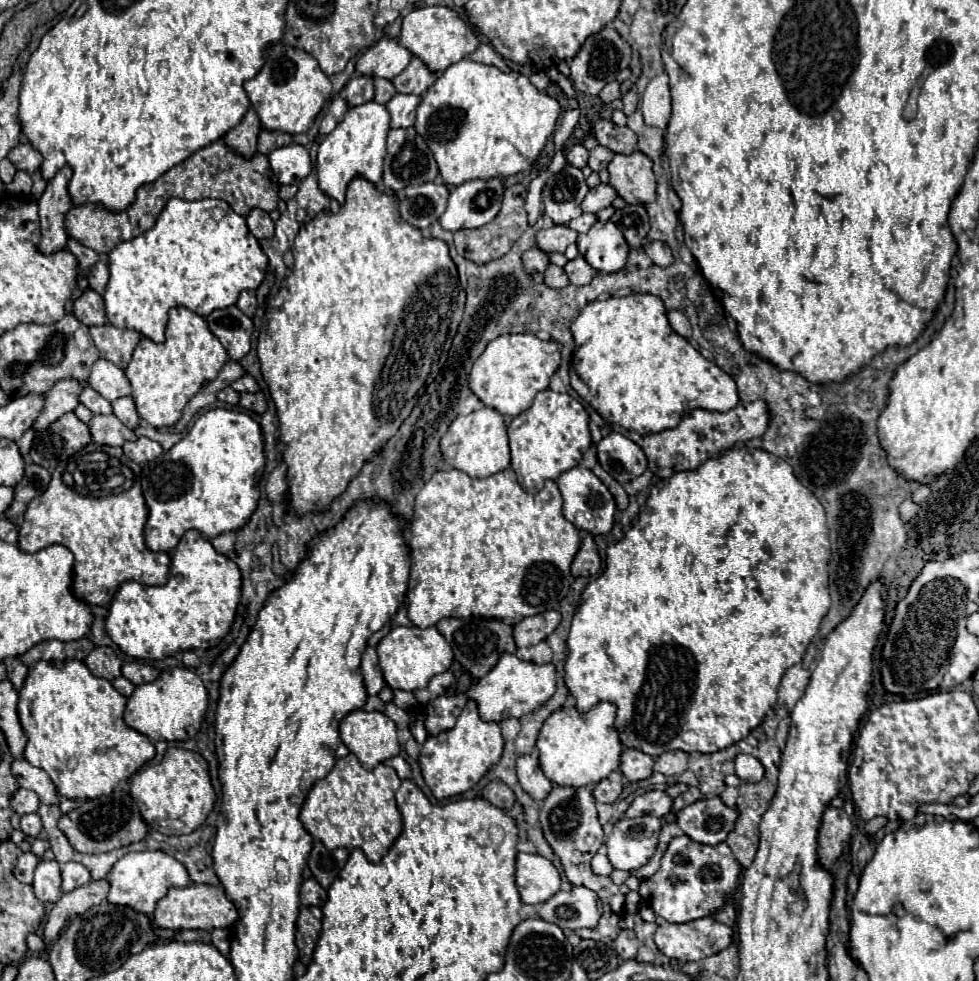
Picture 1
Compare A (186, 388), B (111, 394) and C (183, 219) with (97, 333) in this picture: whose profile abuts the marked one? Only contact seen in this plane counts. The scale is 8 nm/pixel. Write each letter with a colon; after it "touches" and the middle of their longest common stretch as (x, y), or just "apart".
A: touches (132, 353)
B: touches (112, 362)
C: touches (125, 328)

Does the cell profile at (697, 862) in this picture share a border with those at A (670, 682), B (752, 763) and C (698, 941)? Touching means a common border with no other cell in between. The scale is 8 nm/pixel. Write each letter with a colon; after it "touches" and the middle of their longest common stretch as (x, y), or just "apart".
A: apart
B: apart
C: touches (684, 922)

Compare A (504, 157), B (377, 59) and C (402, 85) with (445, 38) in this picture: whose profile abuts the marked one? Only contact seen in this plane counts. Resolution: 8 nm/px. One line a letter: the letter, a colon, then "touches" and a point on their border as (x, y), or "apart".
A: touches (451, 64)
B: touches (404, 47)
C: touches (424, 65)

